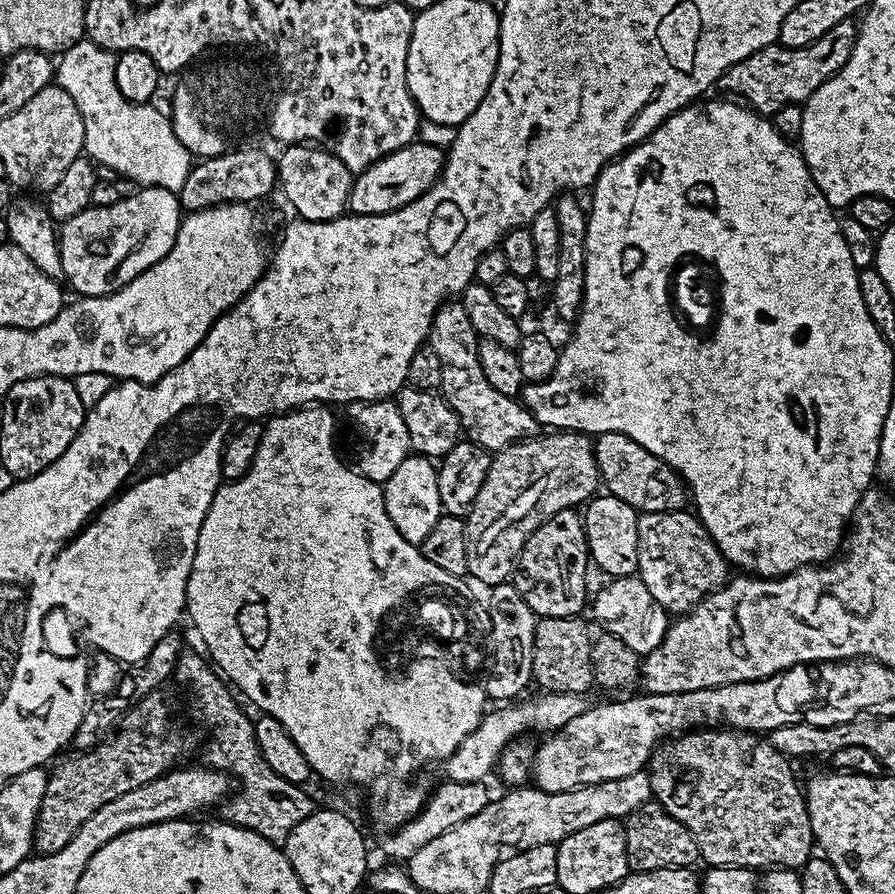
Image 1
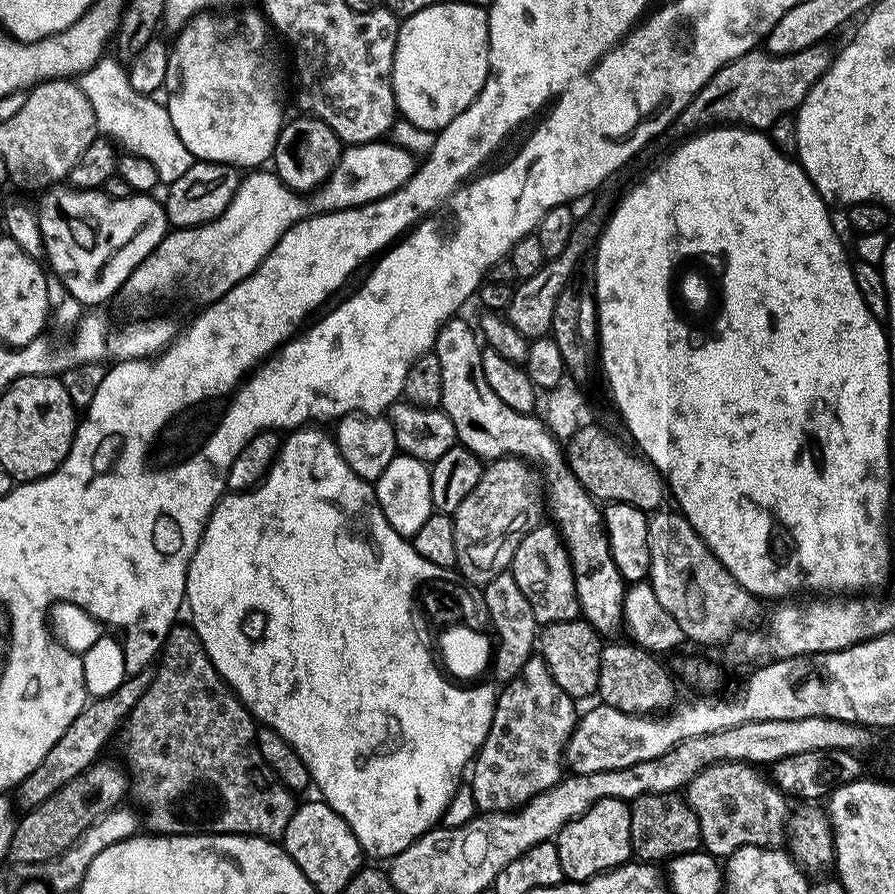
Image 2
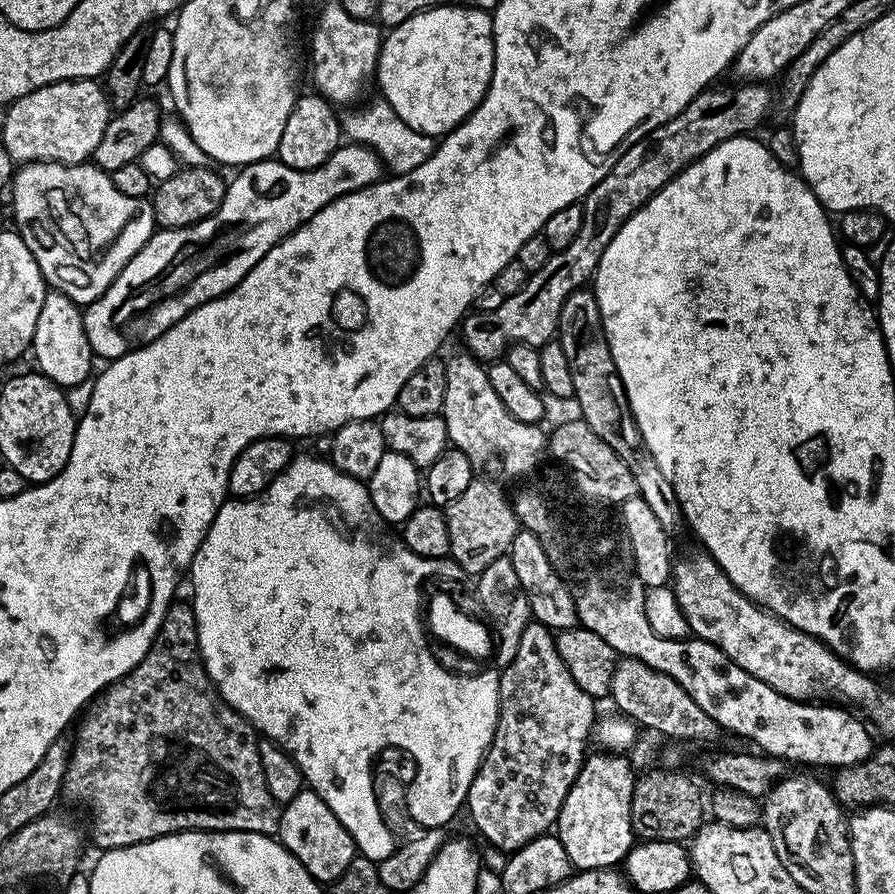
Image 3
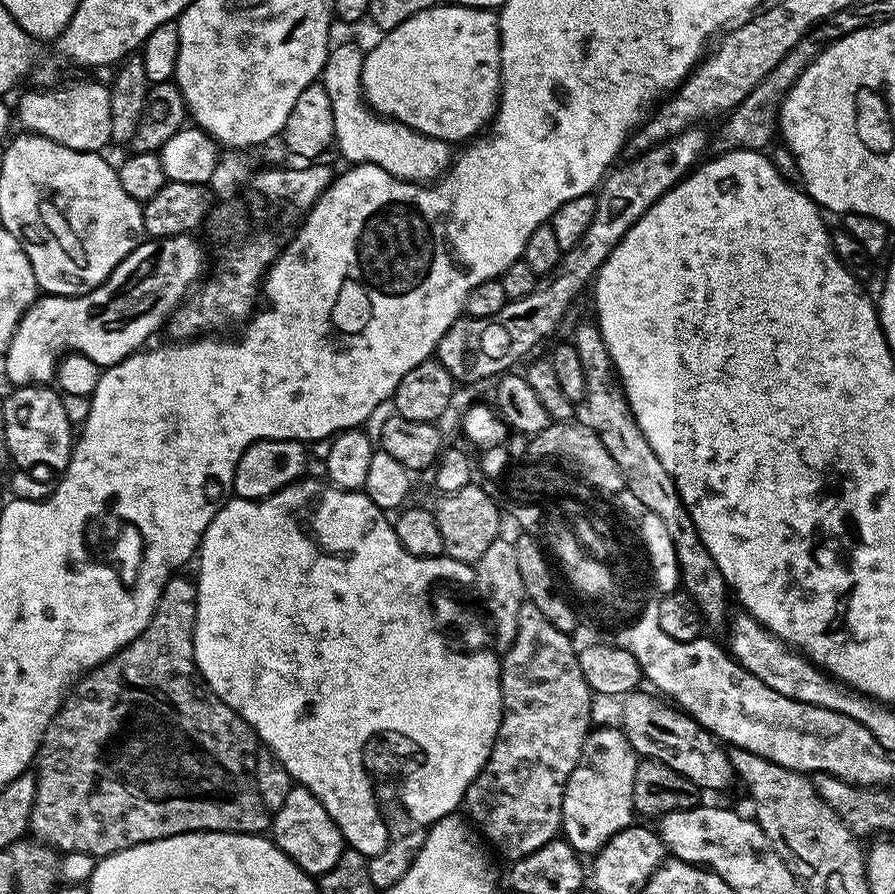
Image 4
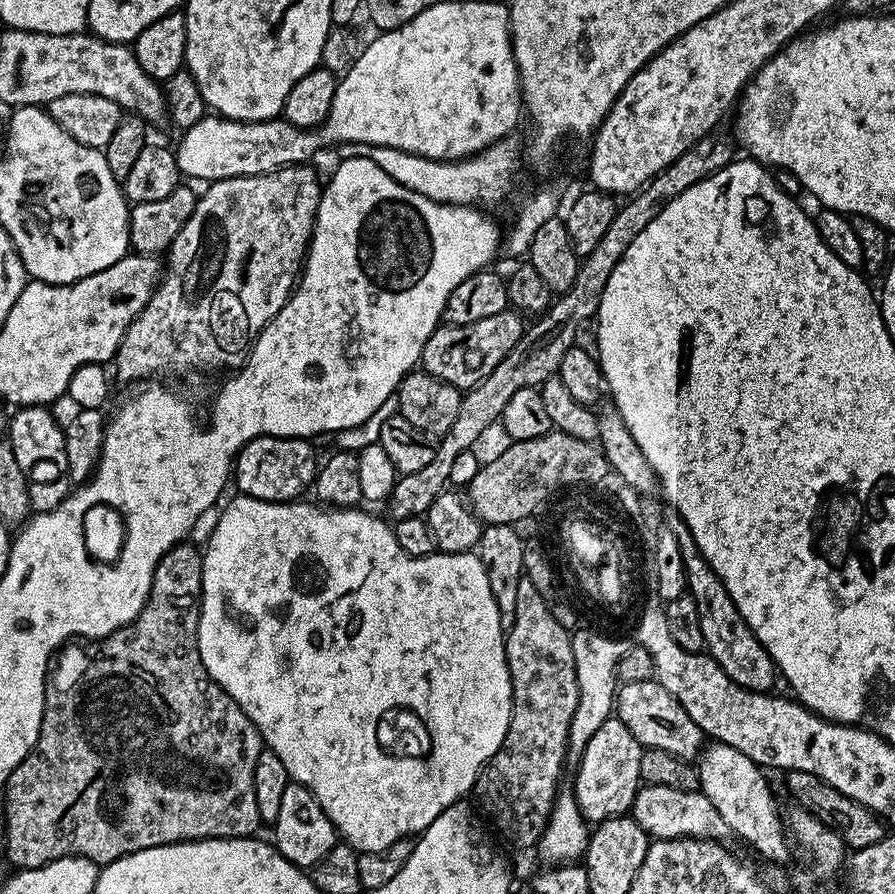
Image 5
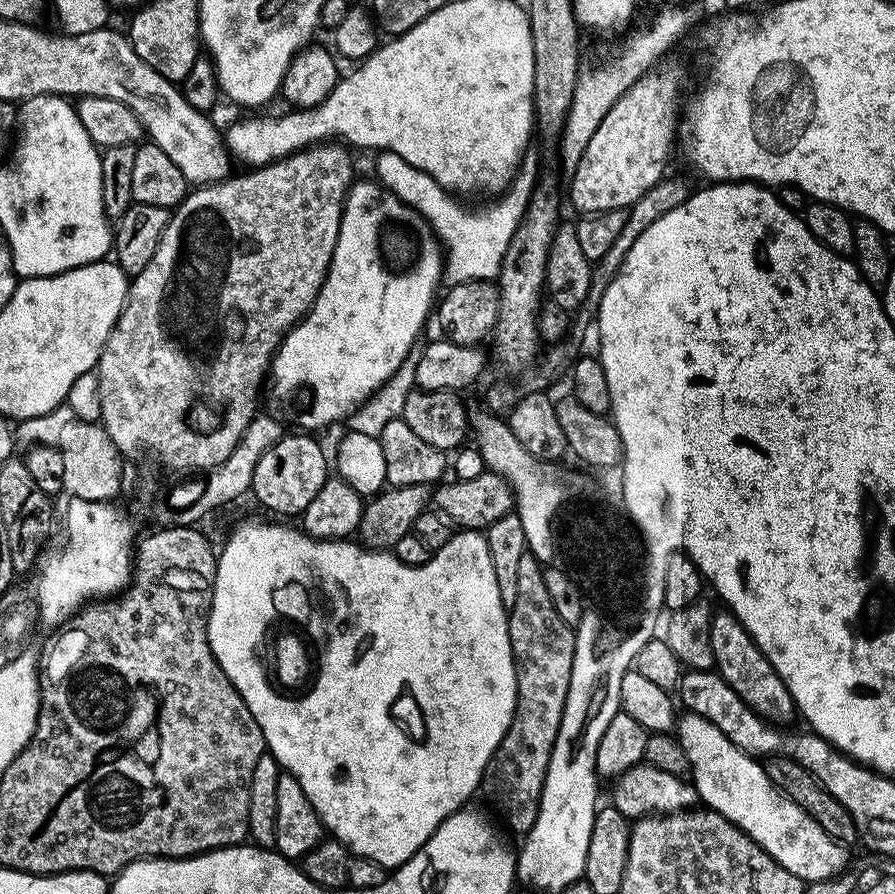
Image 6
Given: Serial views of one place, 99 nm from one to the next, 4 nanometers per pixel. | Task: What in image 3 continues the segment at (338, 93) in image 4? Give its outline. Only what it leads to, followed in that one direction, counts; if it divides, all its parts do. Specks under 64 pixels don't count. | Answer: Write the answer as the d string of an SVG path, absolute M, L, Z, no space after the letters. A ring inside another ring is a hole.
M375 98L369 102L365 108L360 108L357 112L352 112L342 120L342 132L345 137L353 144L364 144L375 152L380 158L380 163L384 165L389 173L397 176L405 176L410 170L418 170L418 166L422 166L422 162L426 162L432 157L432 152L436 149L437 141L431 136L422 134L418 130L414 130L410 126L406 126L406 122L402 122L402 118L398 118L395 110L389 106L388 101L383 98Z

